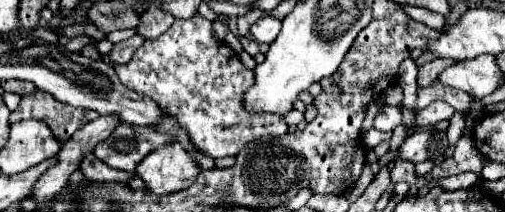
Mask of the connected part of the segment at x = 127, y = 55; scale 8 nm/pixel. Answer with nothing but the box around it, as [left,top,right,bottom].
[107,37,143,65]

